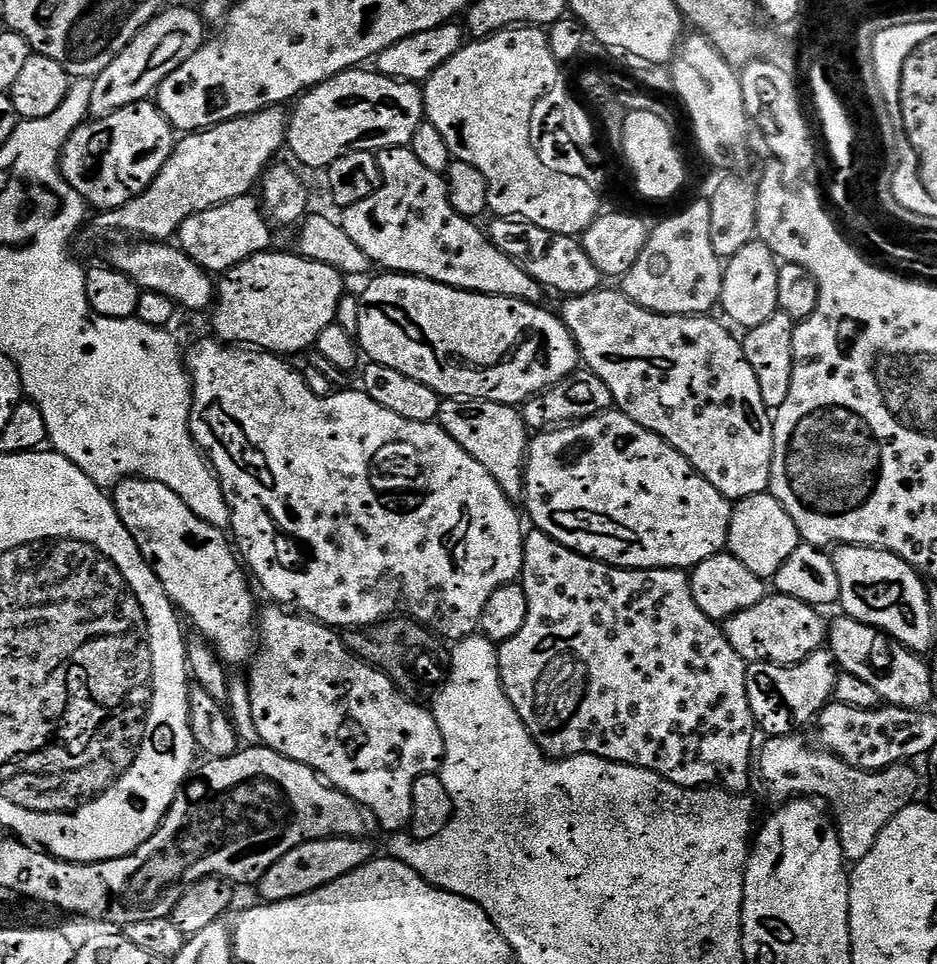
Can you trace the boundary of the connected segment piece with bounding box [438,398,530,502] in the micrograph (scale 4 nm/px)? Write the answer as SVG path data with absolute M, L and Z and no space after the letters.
M444 398L440 402L438 423L441 428L470 454L502 486L502 490L513 502L519 501L524 494L524 465L528 458L530 429L524 425L519 407L499 404L489 400L465 400L463 398Z

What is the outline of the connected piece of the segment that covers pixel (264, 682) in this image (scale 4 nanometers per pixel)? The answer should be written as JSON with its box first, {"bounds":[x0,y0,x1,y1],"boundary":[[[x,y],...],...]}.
{"bounds":[246,606,444,834],"boundary":[[[271,606],[272,608],[263,609],[262,619],[259,621],[258,640],[262,647],[255,653],[251,661],[250,669],[252,673],[247,673],[246,679],[248,689],[250,690],[250,710],[254,718],[254,724],[258,726],[260,735],[260,744],[265,748],[272,748],[278,754],[290,758],[294,762],[302,762],[307,768],[313,768],[319,772],[321,777],[333,788],[340,792],[345,792],[354,802],[366,806],[377,819],[377,825],[392,833],[398,834],[402,829],[404,831],[411,825],[413,818],[412,806],[412,787],[418,778],[429,774],[439,773],[444,758],[444,746],[442,731],[438,728],[438,722],[435,721],[433,713],[426,707],[421,706],[415,700],[409,700],[403,692],[397,688],[396,683],[386,674],[382,674],[377,668],[367,664],[358,656],[353,656],[347,643],[342,639],[341,633],[337,629],[329,628],[326,624],[321,624],[318,620],[303,614],[297,614],[292,610],[285,610],[280,606]]]}

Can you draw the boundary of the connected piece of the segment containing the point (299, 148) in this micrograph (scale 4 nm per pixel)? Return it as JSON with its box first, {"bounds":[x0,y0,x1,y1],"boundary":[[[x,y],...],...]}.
{"bounds":[287,70,425,170],"boundary":[[[349,70],[330,78],[317,88],[309,88],[295,101],[288,118],[287,151],[292,151],[308,168],[326,170],[342,154],[351,152],[375,152],[381,148],[403,148],[411,145],[414,130],[425,123],[424,94],[416,82],[394,80],[391,76],[381,76],[375,70]]]}

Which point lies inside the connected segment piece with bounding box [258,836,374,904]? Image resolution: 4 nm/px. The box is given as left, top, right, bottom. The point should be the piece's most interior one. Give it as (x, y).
(307, 868)

